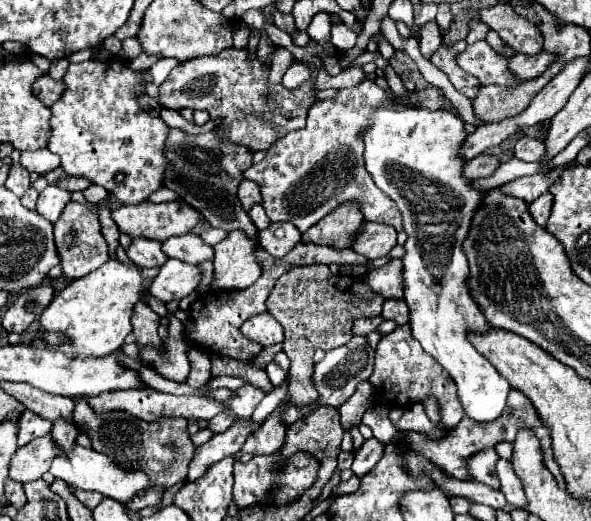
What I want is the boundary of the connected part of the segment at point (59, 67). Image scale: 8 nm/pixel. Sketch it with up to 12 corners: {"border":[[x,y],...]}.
{"border":[[66,58],[54,60],[48,75],[62,79],[69,66]]}

